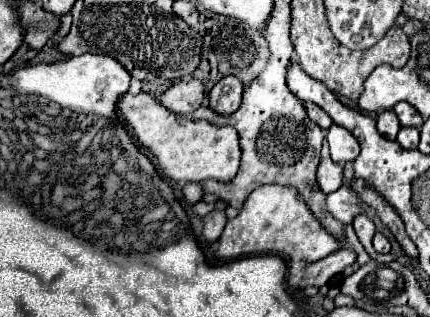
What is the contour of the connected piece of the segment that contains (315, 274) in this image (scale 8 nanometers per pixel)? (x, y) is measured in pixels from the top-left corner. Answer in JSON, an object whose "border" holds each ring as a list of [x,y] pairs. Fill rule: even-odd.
{"border":[[[265,184],[249,194],[241,212],[233,220],[227,220],[225,230],[219,238],[219,248],[215,252],[215,258],[227,260],[227,258],[253,256],[253,254],[279,254],[281,258],[285,258],[291,264],[288,265],[287,282],[289,286],[307,288],[307,286],[327,284],[327,280],[331,276],[341,274],[341,270],[345,266],[355,262],[357,256],[351,248],[347,248],[347,246],[343,246],[339,250],[337,248],[339,248],[339,242],[333,240],[333,236],[329,236],[325,232],[325,228],[315,220],[315,216],[305,206],[303,198],[299,196],[299,192],[295,188],[279,186],[279,184]]]}

